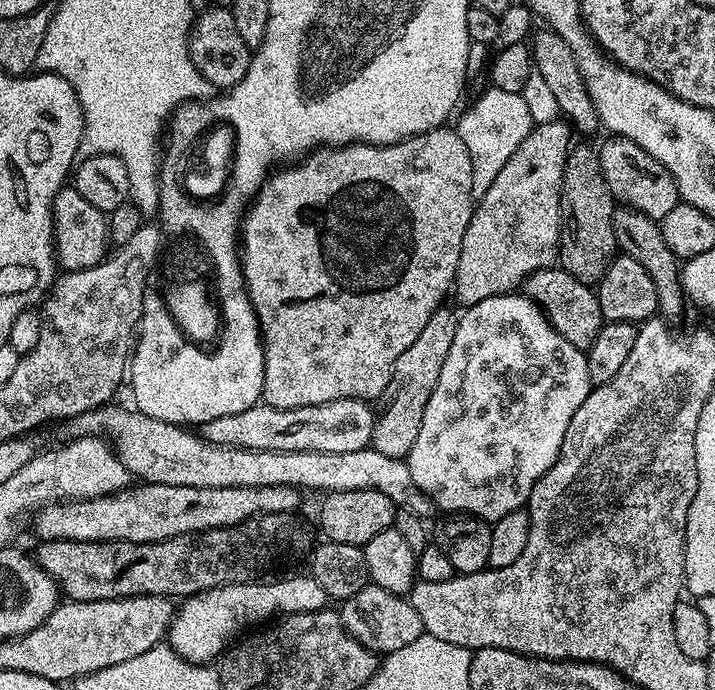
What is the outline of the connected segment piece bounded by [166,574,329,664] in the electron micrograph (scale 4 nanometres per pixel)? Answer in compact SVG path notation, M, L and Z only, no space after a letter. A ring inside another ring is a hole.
M310 574L292 576L289 580L276 580L273 584L256 583L249 582L211 588L187 597L181 603L184 605L181 608L179 605L175 609L172 626L166 637L167 643L178 655L192 661L193 664L212 662L212 659L215 661L217 658L223 657L229 645L241 634L271 621L277 614L317 612L329 603L326 590L322 590L322 586L318 586L318 582ZM255 624L260 625L255 626ZM247 628L252 629L247 630ZM239 632L244 633L239 634Z

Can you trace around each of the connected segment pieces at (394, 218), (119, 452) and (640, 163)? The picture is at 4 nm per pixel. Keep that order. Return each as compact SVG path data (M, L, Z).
M448 127L431 128L429 132L408 136L397 144L321 146L307 153L295 166L273 171L249 203L242 221L242 255L239 261L244 273L244 287L248 289L248 300L260 321L264 346L263 403L272 408L294 410L335 400L379 401L394 374L394 362L398 362L399 356L414 343L414 338L418 338L426 322L430 322L430 314L445 303L444 295L447 292L449 295L456 283L462 238L466 238L466 226L470 226L474 207L469 151L457 129Z
M105 406L89 412L78 414L73 420L67 421L68 436L98 436L109 441L116 450L116 456L126 466L131 477L145 484L165 484L166 486L198 486L199 488L225 488L238 486L290 486L307 490L313 488L319 494L345 492L346 490L378 490L378 494L386 494L390 502L401 509L413 512L425 518L434 512L432 499L418 486L414 486L414 478L410 478L410 470L404 460L386 458L386 454L378 454L374 447L349 452L311 452L310 450L246 450L234 446L218 446L204 439L203 435L194 433L187 427L178 424L167 424L161 420L150 418L131 407L112 408Z
M608 138L604 145L599 145L598 151L606 186L612 199L623 207L638 210L659 222L666 218L666 214L670 214L670 210L674 210L676 204L681 203L676 179L657 160L650 158L642 146L623 138Z

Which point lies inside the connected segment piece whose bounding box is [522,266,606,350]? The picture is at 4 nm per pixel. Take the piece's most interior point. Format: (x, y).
(571, 306)

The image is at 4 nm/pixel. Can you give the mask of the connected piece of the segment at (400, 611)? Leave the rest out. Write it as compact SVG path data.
M371 582L358 590L358 594L343 601L338 611L345 630L362 646L366 646L366 650L377 654L402 650L402 646L410 646L414 638L425 635L422 618L418 615L418 610L414 610L411 599L390 594L390 590L382 590L382 586Z

